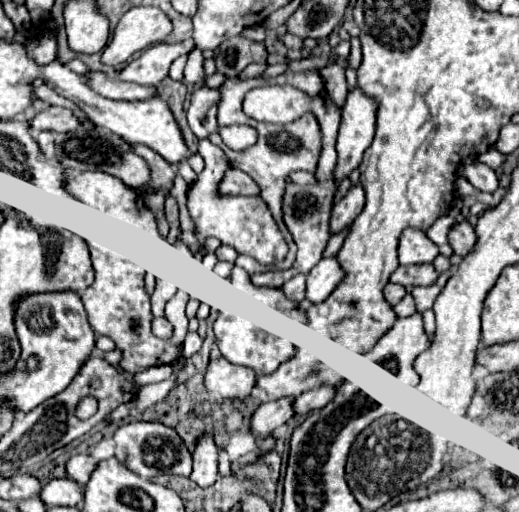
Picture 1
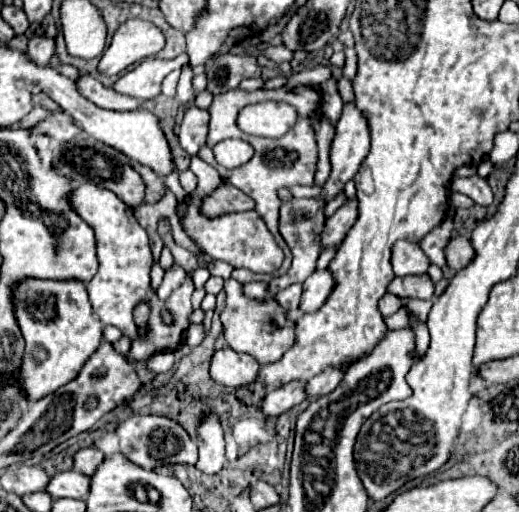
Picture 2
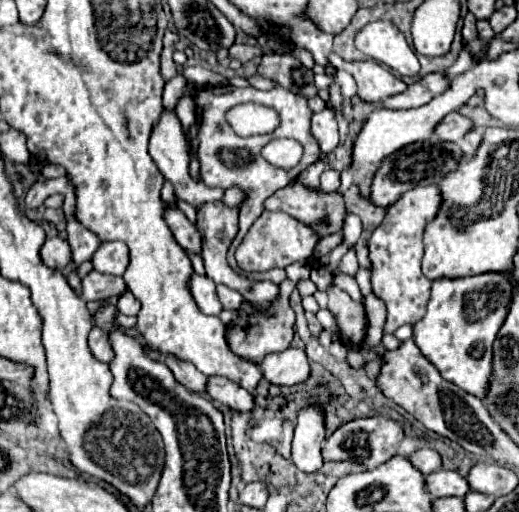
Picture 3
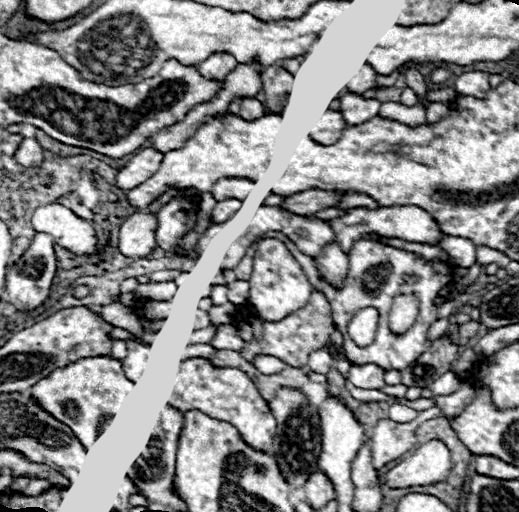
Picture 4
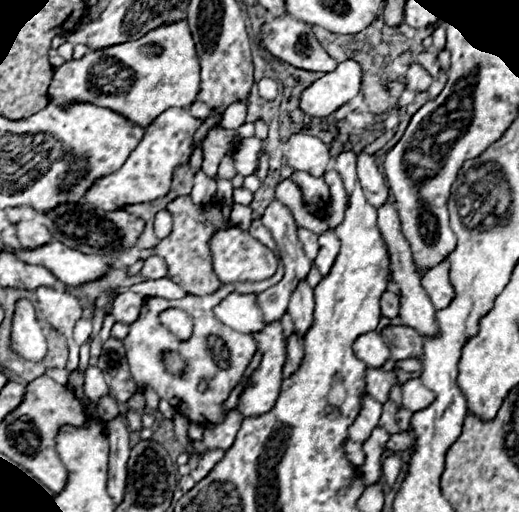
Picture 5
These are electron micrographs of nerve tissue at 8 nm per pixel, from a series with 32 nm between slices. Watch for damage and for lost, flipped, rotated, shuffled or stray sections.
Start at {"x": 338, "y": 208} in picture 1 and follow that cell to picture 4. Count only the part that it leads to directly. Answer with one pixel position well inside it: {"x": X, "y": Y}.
{"x": 305, "y": 202}

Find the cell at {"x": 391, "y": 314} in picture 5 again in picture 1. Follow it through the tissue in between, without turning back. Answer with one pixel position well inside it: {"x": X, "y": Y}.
{"x": 393, "y": 293}

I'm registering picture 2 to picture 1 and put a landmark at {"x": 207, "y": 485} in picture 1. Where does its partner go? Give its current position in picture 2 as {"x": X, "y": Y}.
{"x": 212, "y": 474}

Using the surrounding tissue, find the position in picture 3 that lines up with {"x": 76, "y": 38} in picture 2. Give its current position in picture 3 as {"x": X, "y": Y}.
{"x": 442, "y": 38}

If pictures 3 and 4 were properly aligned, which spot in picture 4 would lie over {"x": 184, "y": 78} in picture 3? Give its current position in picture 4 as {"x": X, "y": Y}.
{"x": 470, "y": 266}

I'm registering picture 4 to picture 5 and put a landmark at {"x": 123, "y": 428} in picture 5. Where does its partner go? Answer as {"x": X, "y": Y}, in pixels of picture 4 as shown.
{"x": 478, "y": 341}

